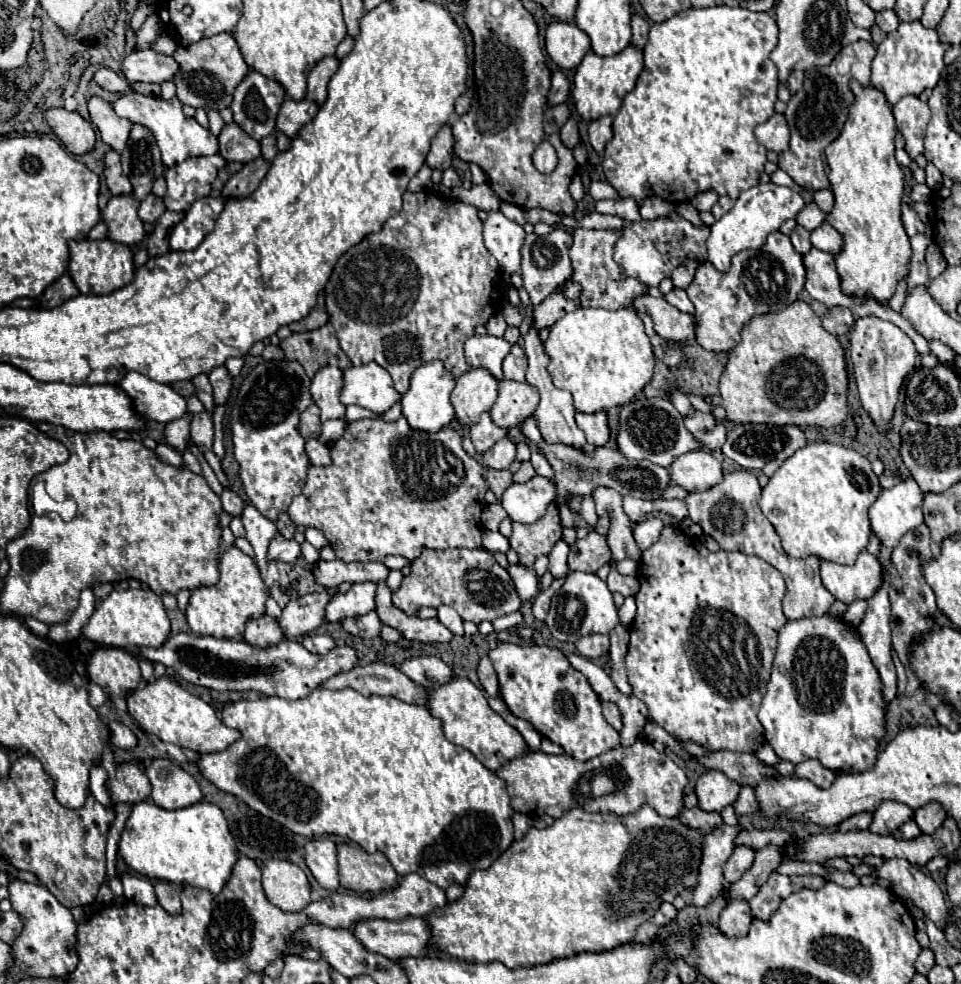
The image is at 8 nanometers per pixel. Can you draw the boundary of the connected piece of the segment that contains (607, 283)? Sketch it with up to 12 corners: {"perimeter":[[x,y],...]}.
{"perimeter":[[574,230],[580,304],[620,308],[646,294],[612,262],[616,230]]}

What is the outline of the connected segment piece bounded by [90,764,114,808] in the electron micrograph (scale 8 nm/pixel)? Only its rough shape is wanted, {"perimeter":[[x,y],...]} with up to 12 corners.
{"perimeter":[[100,764],[90,770],[94,798],[112,808],[106,790],[106,772]]}

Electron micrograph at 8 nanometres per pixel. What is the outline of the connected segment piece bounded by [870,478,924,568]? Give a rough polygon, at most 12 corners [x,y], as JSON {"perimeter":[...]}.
{"perimeter":[[912,478],[882,490],[870,506],[880,562],[920,526],[922,492]]}

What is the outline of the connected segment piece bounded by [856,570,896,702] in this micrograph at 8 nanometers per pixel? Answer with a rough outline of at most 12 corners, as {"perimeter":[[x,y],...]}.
{"perimeter":[[888,572],[856,626],[882,680],[882,698],[896,696],[890,644]]}

